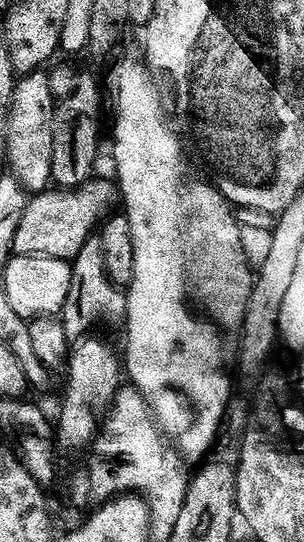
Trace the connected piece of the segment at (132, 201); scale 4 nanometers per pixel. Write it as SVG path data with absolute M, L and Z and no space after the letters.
M138 59L120 60L116 64L116 69L112 72L112 92L116 95L116 129L112 136L116 141L112 144L112 156L116 159L116 176L118 190L122 195L122 204L125 204L126 215L130 222L130 230L134 238L134 278L126 289L128 297L128 314L126 325L128 324L128 360L126 356L126 376L135 388L139 390L146 402L152 408L156 422L165 437L189 461L203 461L208 451L216 444L216 435L220 428L225 427L226 417L230 412L230 405L234 399L232 393L232 372L228 369L228 363L233 363L234 353L238 348L238 337L241 335L244 326L244 315L248 309L248 299L252 293L254 283L254 272L250 267L250 257L244 252L243 238L241 236L242 224L236 221L236 216L232 213L230 205L224 201L224 196L220 193L219 187L213 186L207 179L199 180L192 173L192 168L188 165L189 157L186 155L185 145L179 135L174 131L169 117L166 115L166 105L150 75L147 67Z

